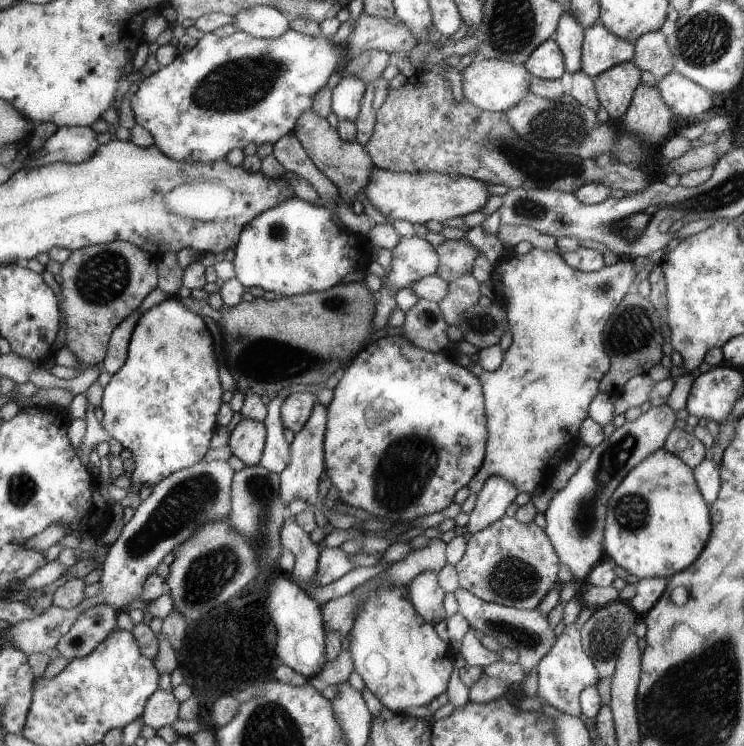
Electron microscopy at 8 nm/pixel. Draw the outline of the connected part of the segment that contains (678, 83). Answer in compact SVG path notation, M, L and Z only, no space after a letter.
M673 71L656 84L676 118L698 117L712 107L712 94L680 72Z

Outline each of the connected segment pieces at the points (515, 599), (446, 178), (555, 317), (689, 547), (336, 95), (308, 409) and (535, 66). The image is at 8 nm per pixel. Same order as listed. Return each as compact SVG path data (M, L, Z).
M504 516L496 520L488 528L470 534L464 556L455 564L459 578L459 586L480 597L483 601L514 607L524 610L536 610L540 600L546 596L546 592L556 585L558 574L558 556L554 552L554 546L544 529L538 527L535 522L524 524L518 522L516 517Z
M381 168L372 170L372 180L363 192L368 196L370 204L387 218L411 222L418 228L429 220L444 222L455 216L467 216L480 212L488 200L488 182L466 176L438 173L395 173Z
M534 248L526 254L519 255L515 253L514 256L510 256L508 260L499 260L493 268L491 274L491 283L493 284L493 290L496 292L497 300L503 306L504 318L509 323L510 330L512 331L512 344L508 350L504 353L503 362L496 371L482 372L479 376L479 380L484 380L483 392L488 392L488 428L492 428L492 440L488 441L488 460L484 461L484 468L480 468L480 476L476 476L476 480L471 480L467 484L470 488L471 494L476 494L482 490L484 483L487 482L491 476L506 477L516 484L520 492L526 492L526 494L532 494L536 486L543 486L550 481L550 477L554 472L554 467L568 458L570 454L575 452L578 444L581 442L579 437L579 430L582 427L583 420L586 419L586 412L588 412L588 405L594 397L598 394L598 384L600 384L600 378L610 371L610 358L606 356L604 348L602 348L602 330L606 328L608 324L608 318L616 306L622 302L622 299L628 294L628 286L630 282L634 280L634 268L636 264L634 261L628 258L616 258L616 263L605 264L600 270L596 272L582 272L572 268L571 265L564 260L563 255L557 252L544 252L544 249Z
M660 448L630 470L608 500L603 540L606 557L627 570L633 581L670 578L691 567L702 554L711 536L710 516L693 469Z
M341 78L332 90L331 110L337 118L356 122L362 110L363 96L366 94L367 84L360 78Z
M310 392L290 393L284 398L281 408L283 428L297 433L307 426L308 419L315 411L316 398Z
M551 38L536 47L525 64L533 78L559 79L567 71L565 57L556 40Z

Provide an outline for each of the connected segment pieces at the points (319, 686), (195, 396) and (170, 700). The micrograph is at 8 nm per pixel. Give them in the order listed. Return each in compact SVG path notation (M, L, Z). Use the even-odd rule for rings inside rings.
M348 650L340 651L340 654L332 660L324 664L322 671L319 671L316 676L308 678L308 684L317 691L322 691L327 686L347 682L350 674L354 672L354 660Z
M167 297L143 312L128 346L126 364L112 375L104 387L101 425L106 432L132 452L136 467L131 472L131 487L139 494L143 486L153 487L160 480L202 461L210 450L210 438L217 428L216 417L222 406L222 385L218 378L218 362L214 340L196 312L186 307L180 297Z
M160 689L144 707L142 721L158 730L163 726L172 726L179 719L179 702L170 690Z

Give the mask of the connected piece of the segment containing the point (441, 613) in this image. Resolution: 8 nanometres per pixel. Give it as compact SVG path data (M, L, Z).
M438 572L418 574L408 590L410 604L428 624L438 624L448 617L443 607L446 591L438 582Z

